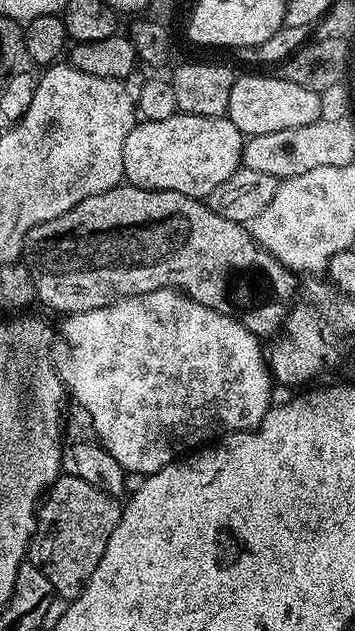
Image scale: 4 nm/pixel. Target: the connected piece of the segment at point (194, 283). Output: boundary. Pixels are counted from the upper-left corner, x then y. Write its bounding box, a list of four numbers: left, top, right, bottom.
[29,183,296,339]

